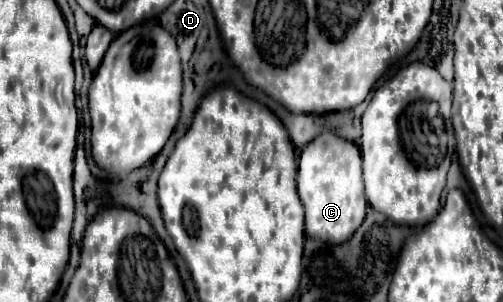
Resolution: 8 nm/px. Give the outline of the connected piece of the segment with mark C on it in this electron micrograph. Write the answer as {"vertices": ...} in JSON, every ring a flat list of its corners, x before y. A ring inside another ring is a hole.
{"vertices":[[322,133,308,143,298,161,298,195,306,209,306,235,330,245,348,241,366,217,362,159,354,143,334,133]]}

